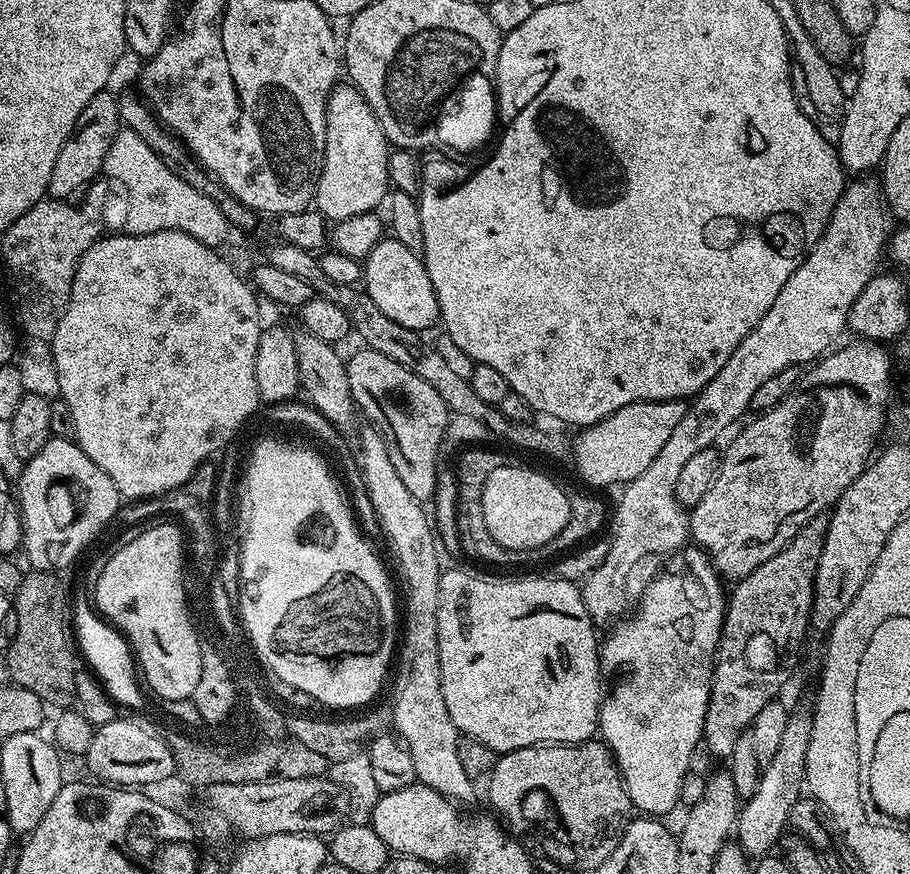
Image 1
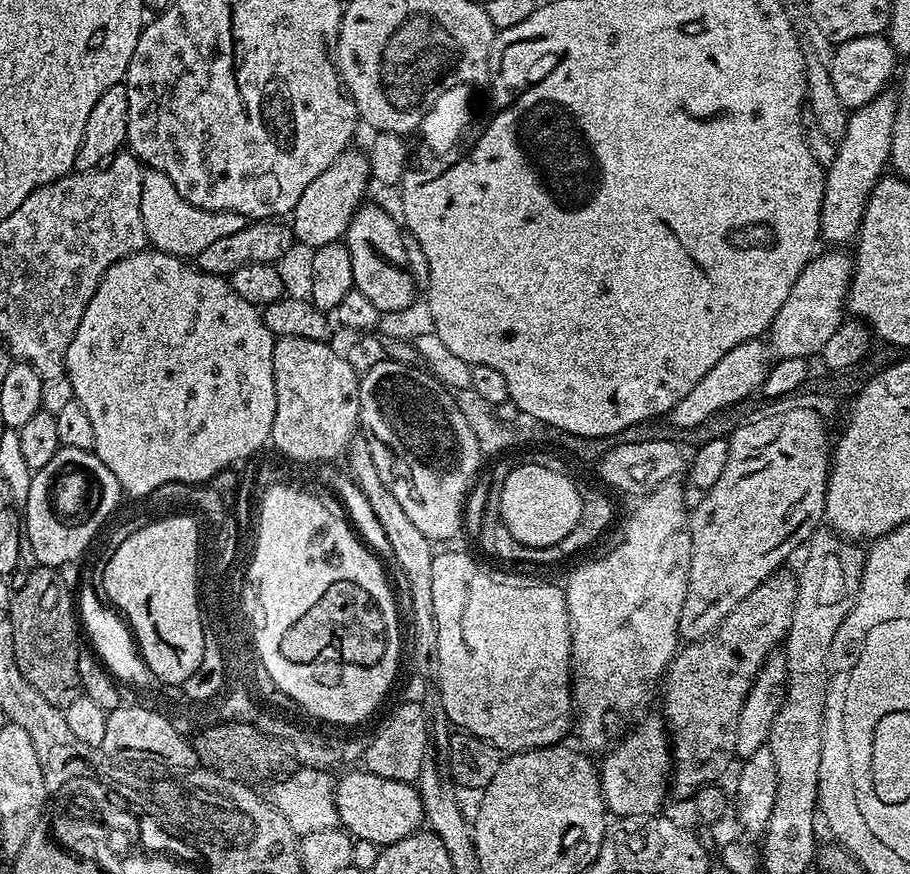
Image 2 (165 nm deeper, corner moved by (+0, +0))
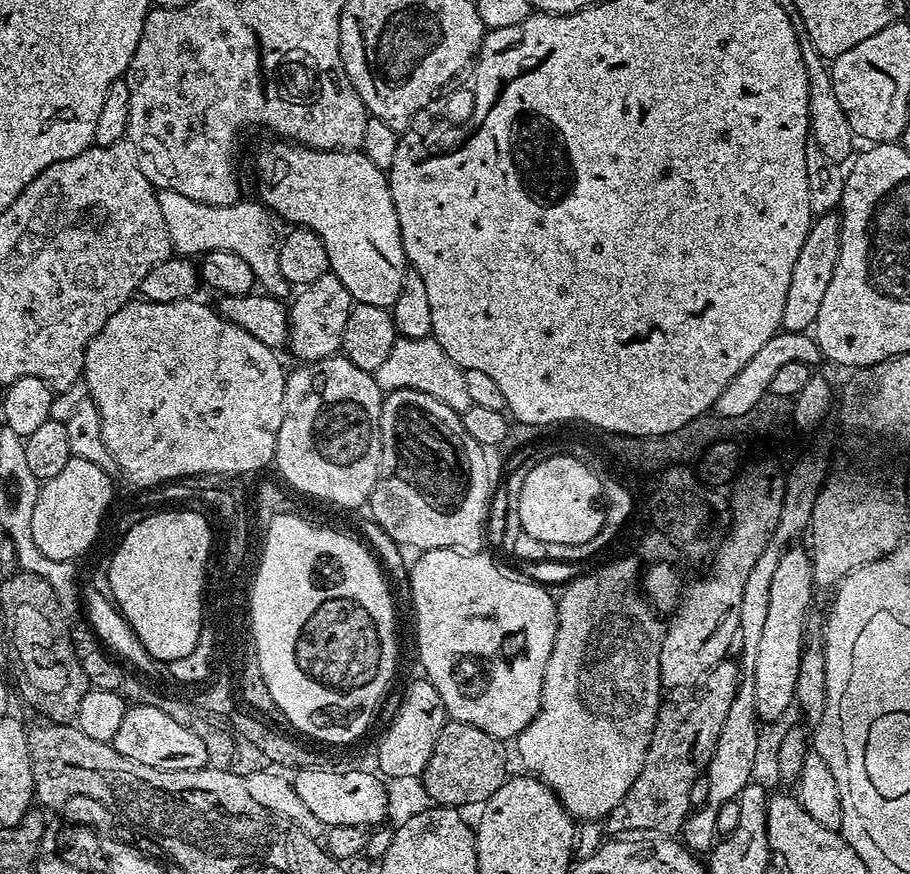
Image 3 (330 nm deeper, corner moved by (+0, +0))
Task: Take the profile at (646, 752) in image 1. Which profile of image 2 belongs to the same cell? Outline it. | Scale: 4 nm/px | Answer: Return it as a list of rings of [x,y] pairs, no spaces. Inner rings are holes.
[[[645,715],[607,753],[609,756],[598,764],[604,800],[608,803],[609,813],[616,818],[643,818],[657,815],[663,809],[660,807],[664,804],[664,791],[667,793],[670,788],[672,763],[670,733],[665,721],[659,715],[647,716]]]

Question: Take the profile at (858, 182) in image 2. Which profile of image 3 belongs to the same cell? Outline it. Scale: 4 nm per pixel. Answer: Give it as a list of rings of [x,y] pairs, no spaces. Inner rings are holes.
[[[835,211],[825,216],[815,217],[810,230],[806,234],[806,242],[802,242],[802,250],[798,253],[798,262],[794,262],[794,270],[790,273],[790,286],[786,293],[786,306],[782,310],[781,329],[786,332],[808,332],[818,318],[818,306],[822,306],[822,297],[830,286],[830,278],[834,278],[834,266],[840,253],[840,218]]]

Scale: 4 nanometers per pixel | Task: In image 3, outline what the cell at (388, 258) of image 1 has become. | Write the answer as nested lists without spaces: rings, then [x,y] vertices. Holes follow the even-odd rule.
[[[280,138],[273,139],[271,142],[273,144],[266,145],[256,156],[256,188],[260,191],[260,196],[258,195],[259,203],[263,204],[269,212],[275,214],[279,219],[281,216],[282,219],[289,220],[289,225],[309,228],[311,232],[318,234],[318,238],[326,246],[329,269],[342,282],[342,286],[346,286],[346,290],[350,290],[350,294],[356,304],[369,304],[370,306],[382,306],[383,308],[391,309],[392,304],[398,298],[398,290],[402,290],[406,257],[402,246],[402,238],[400,237],[398,214],[394,210],[394,198],[390,194],[385,169],[374,166],[374,162],[370,162],[370,158],[366,158],[364,153],[359,150],[319,152],[316,148],[305,148],[302,144],[285,142]]]

